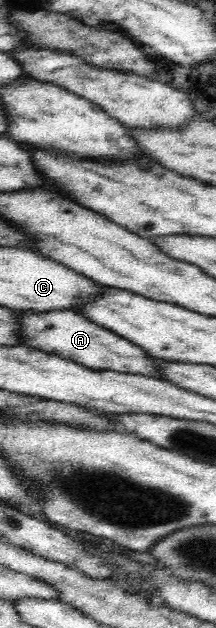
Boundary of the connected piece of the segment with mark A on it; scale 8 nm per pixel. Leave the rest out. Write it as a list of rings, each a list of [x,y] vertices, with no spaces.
[[[18,311],[18,314],[20,314],[21,325],[23,325],[21,337],[28,347],[56,355],[92,371],[113,371],[120,375],[124,373],[143,375],[166,381],[160,370],[161,364],[142,350],[142,347],[101,327],[98,323],[86,318],[84,314],[77,314],[73,311],[48,311],[48,313]]]

